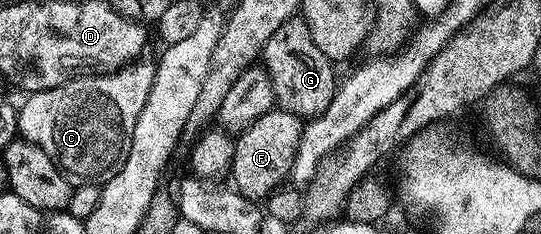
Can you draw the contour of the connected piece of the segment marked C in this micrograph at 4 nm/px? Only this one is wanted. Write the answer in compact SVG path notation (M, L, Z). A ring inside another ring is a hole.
M132 61L118 71L72 77L48 91L32 91L18 108L18 134L41 145L76 184L102 185L125 165L133 129L149 97L155 77L154 62Z

